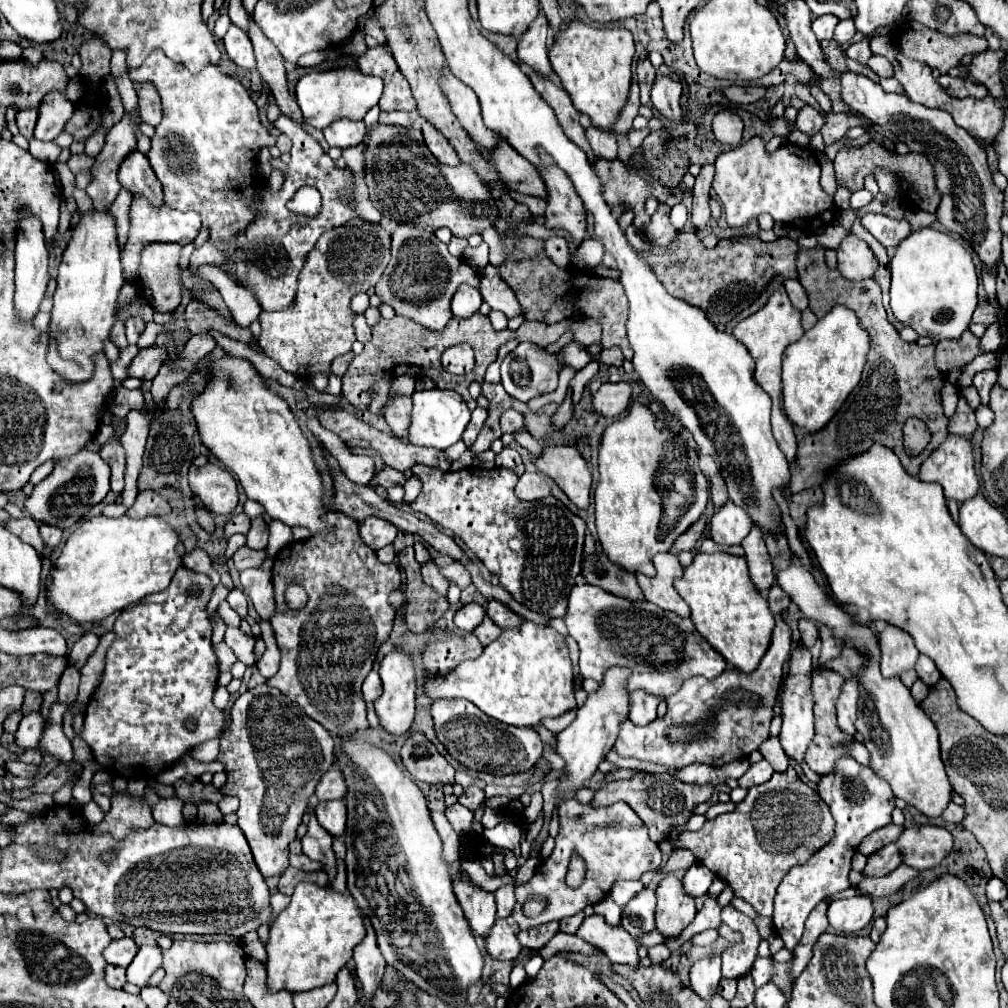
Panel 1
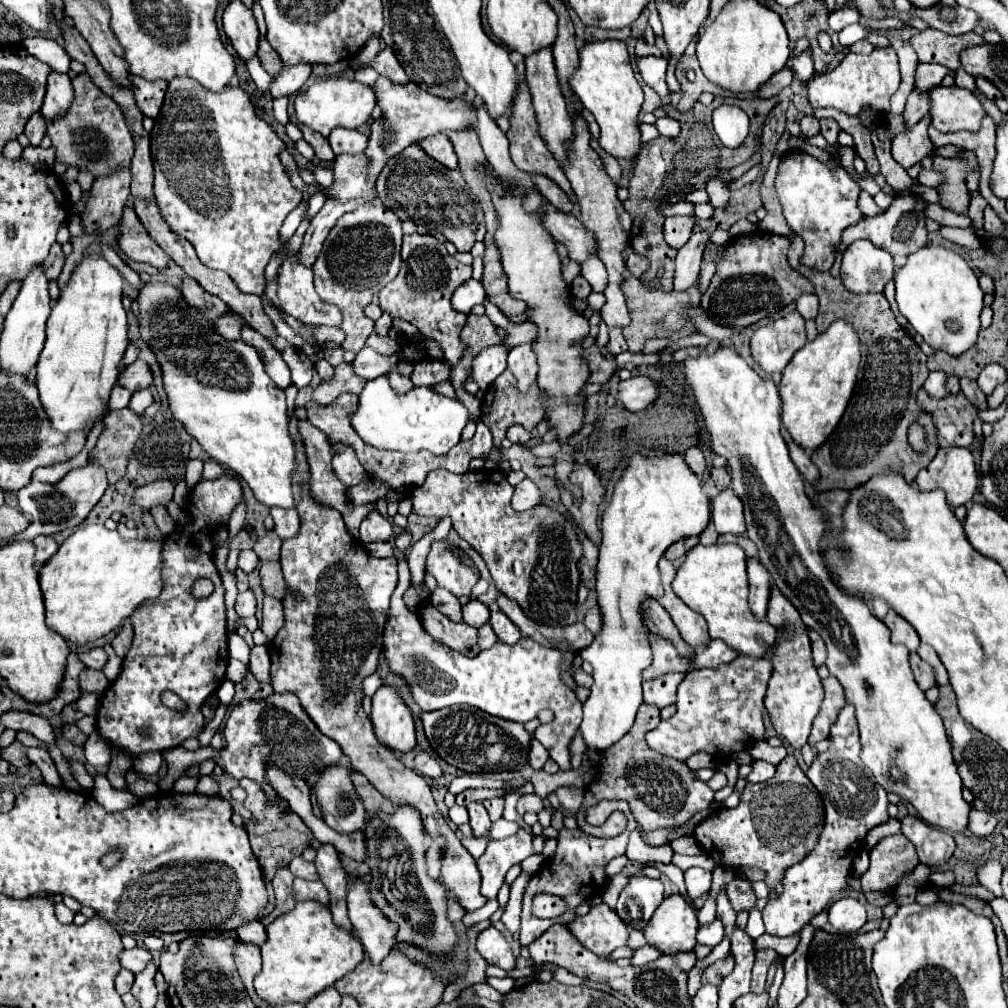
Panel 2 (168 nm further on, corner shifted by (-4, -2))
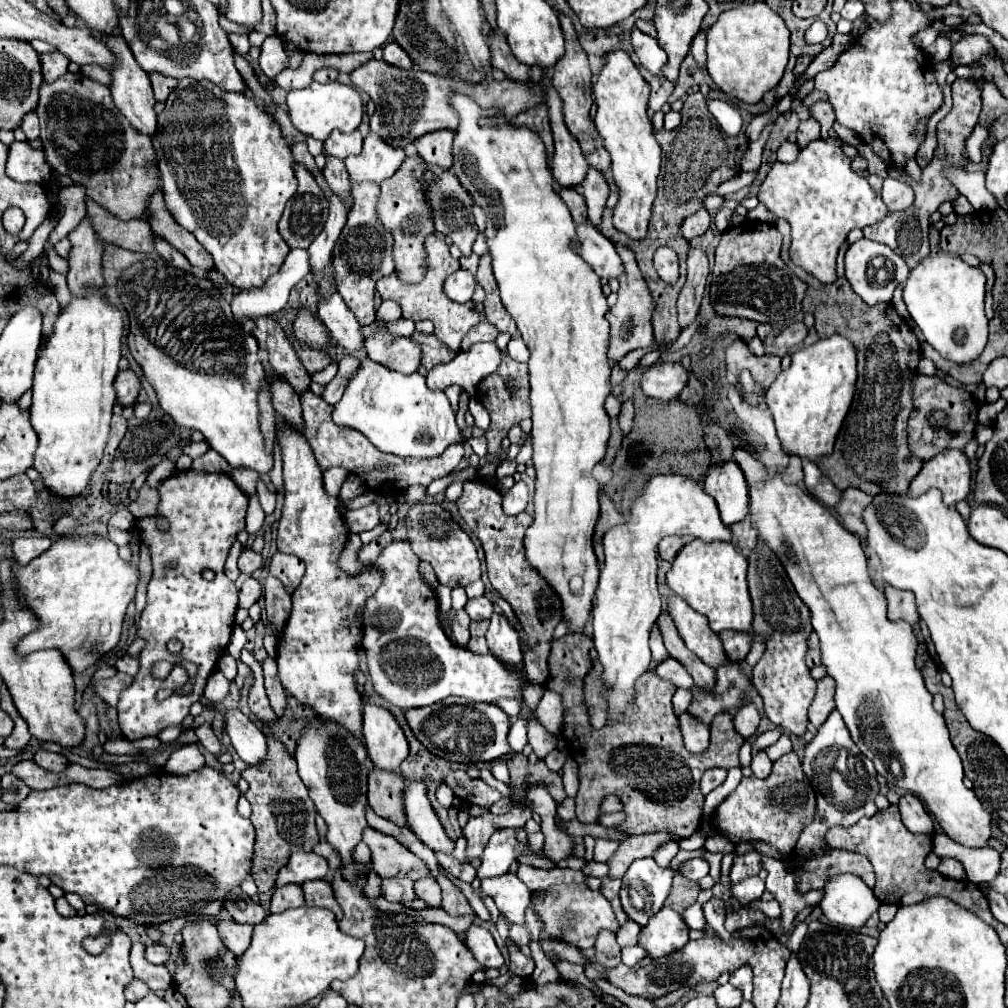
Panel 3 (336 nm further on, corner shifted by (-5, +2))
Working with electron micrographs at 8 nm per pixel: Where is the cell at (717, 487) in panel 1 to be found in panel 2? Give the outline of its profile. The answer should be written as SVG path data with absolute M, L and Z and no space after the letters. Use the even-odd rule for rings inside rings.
M727 467L711 469L711 477L713 477L713 481L715 481L715 485L717 485L717 489L719 489L719 491L727 489L727 487L729 487L729 483L731 483L731 475L729 475Z

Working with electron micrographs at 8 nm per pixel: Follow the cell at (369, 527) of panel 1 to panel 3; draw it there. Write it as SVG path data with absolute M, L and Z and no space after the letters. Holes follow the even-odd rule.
M370 505L370 507L362 507L356 511L346 511L344 513L344 523L348 527L350 533L362 533L362 531L370 531L380 523L380 515L378 515L378 507Z

